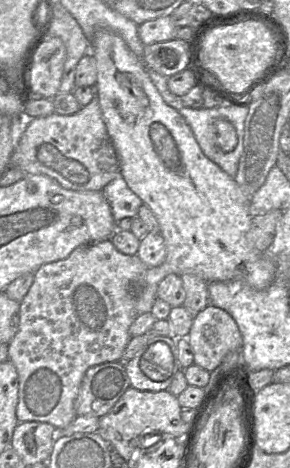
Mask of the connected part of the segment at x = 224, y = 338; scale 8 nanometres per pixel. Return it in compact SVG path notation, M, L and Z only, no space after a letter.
M211 304L194 315L187 340L194 354L194 364L209 372L226 356L242 348L242 336L235 320Z

